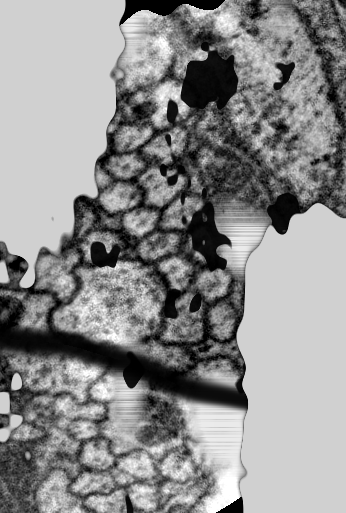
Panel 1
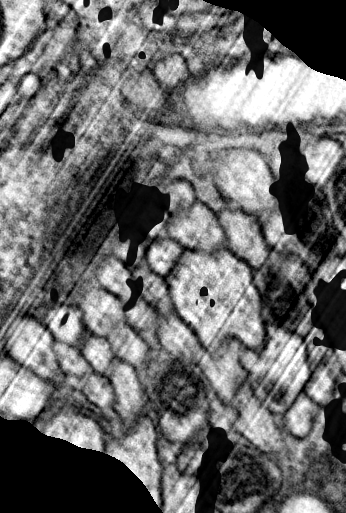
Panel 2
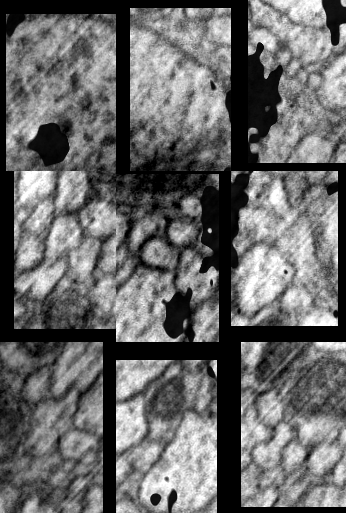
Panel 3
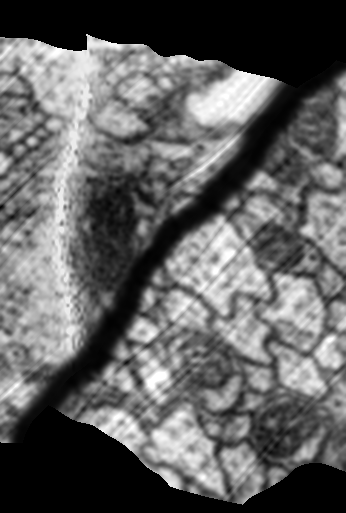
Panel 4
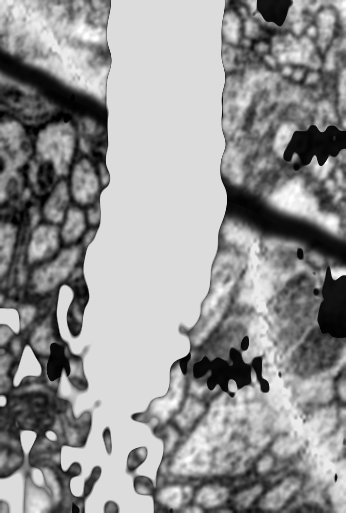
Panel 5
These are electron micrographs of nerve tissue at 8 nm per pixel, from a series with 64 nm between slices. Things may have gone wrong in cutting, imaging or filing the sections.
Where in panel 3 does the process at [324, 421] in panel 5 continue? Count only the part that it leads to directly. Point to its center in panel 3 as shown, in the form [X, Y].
[322, 459]

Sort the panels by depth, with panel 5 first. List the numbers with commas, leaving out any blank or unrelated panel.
5, 1, 2, 4, 3

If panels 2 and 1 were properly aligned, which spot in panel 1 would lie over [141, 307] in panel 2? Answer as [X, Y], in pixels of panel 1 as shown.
[139, 228]

